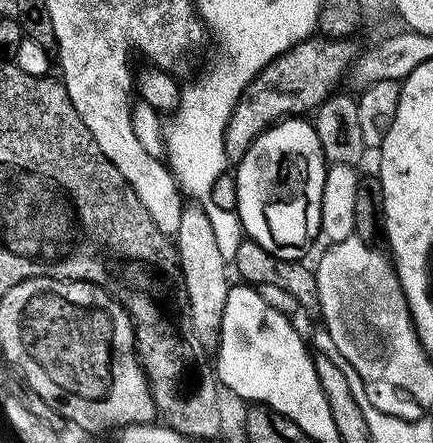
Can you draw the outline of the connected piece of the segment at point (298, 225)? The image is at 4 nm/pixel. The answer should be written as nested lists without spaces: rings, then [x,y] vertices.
[[[290,117],[263,130],[255,139],[255,143],[251,143],[247,155],[243,155],[243,159],[235,165],[236,212],[240,216],[244,236],[281,260],[301,261],[305,257],[304,253],[312,247],[317,232],[322,232],[323,229],[322,201],[326,168],[327,160],[320,145],[316,124],[312,120]]]

